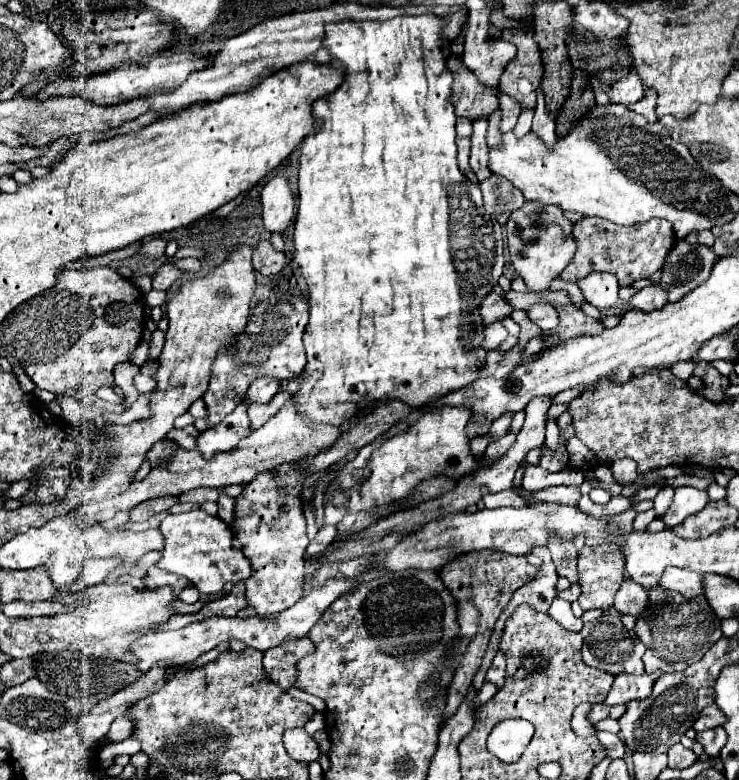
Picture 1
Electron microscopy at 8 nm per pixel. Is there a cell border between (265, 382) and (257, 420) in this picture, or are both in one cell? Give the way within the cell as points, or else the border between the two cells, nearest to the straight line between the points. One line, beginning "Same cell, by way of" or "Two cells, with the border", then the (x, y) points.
Two cells, with the border (249, 406), (253, 405), (254, 403), (267, 403), (272, 397), (274, 397), (276, 393), (278, 393), (278, 391), (281, 390)

